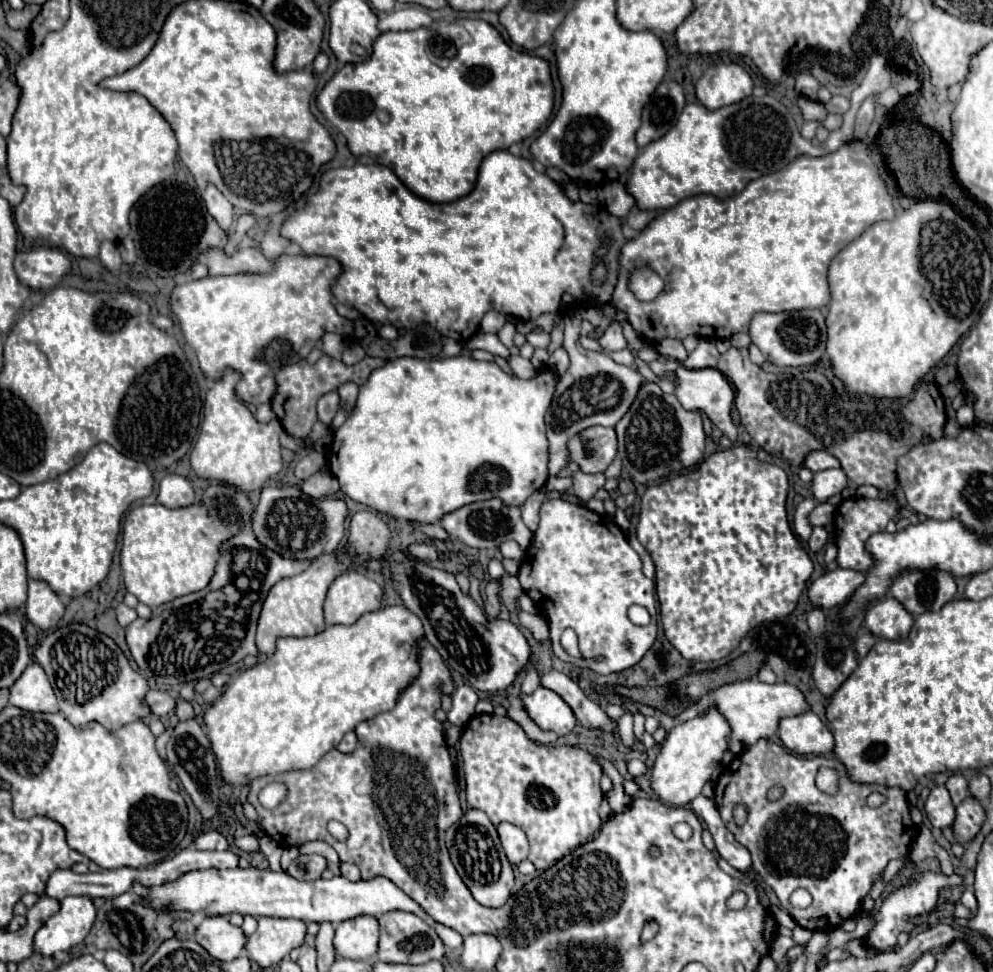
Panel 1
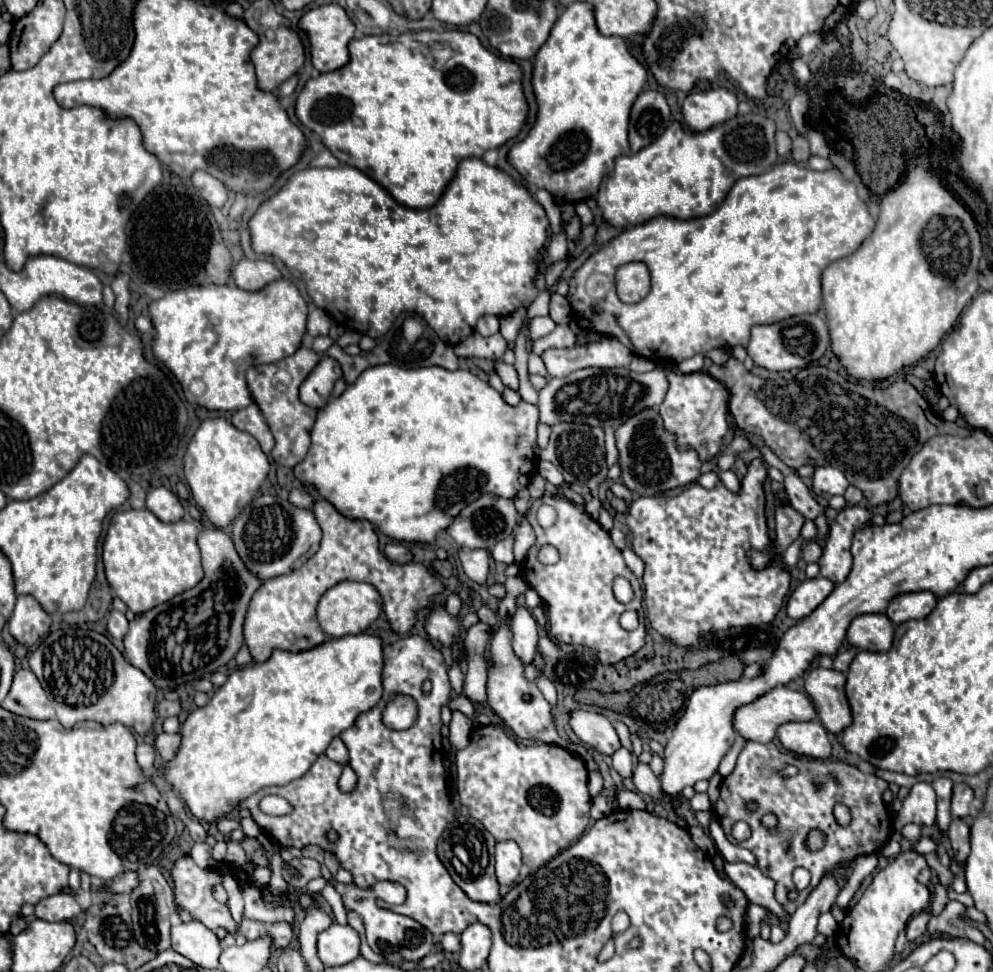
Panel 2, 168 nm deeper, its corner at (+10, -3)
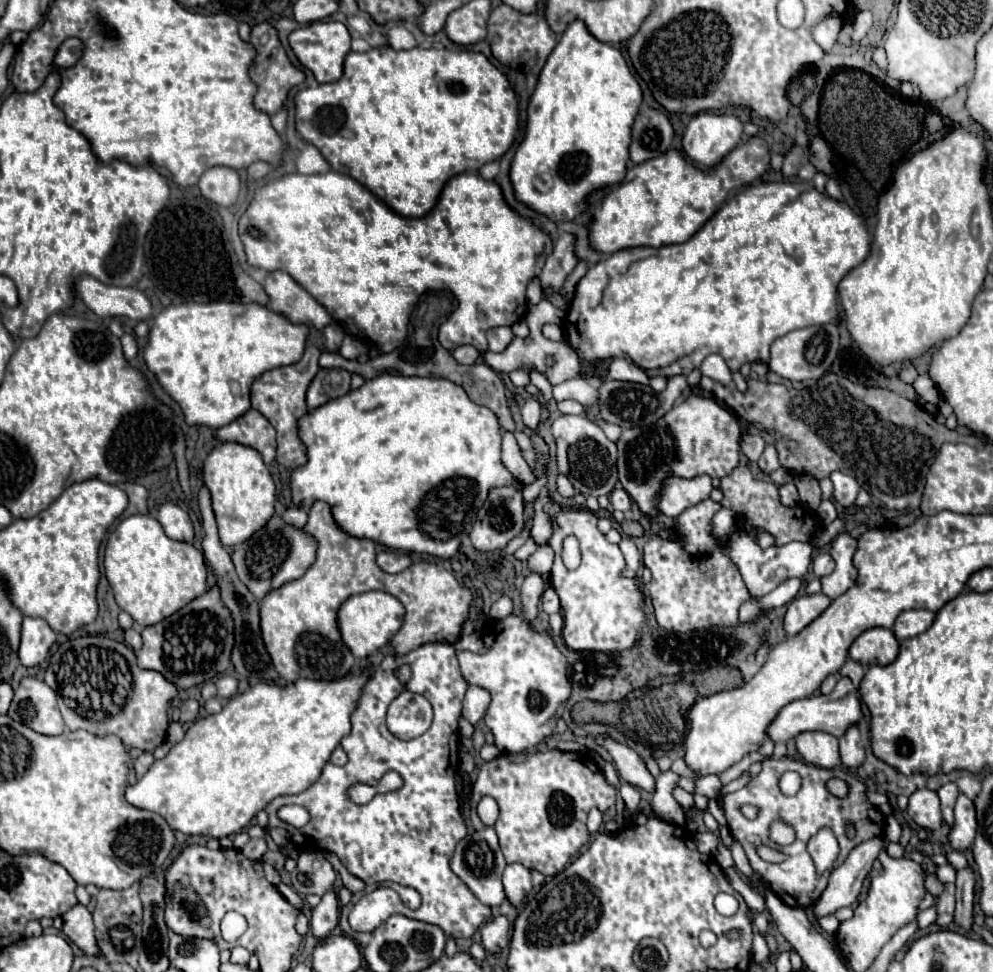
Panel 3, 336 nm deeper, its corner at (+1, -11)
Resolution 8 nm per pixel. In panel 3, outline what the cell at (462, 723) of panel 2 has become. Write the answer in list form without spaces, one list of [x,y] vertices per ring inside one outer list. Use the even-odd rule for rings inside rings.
[[[470,685],[468,691],[466,691],[466,697],[464,697],[464,709],[462,709],[462,715],[466,721],[470,721],[472,725],[476,725],[486,709],[490,705],[490,699],[488,699],[488,691],[478,687],[478,685]]]

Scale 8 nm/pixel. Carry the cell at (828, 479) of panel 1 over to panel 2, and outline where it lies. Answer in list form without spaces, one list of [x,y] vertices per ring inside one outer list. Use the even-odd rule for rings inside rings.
[[[817,467],[813,475],[813,491],[823,497],[831,499],[833,495],[843,495],[849,487],[849,481],[845,475],[835,467]]]

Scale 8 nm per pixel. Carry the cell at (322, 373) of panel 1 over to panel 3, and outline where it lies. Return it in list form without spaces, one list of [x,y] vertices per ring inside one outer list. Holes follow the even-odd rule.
[[[310,345],[310,347],[306,347],[306,353],[304,353],[304,357],[298,363],[266,371],[264,375],[254,379],[254,383],[252,383],[252,409],[260,411],[274,425],[274,429],[278,433],[278,455],[276,455],[276,461],[280,465],[288,467],[288,469],[298,469],[298,467],[302,467],[308,461],[306,445],[298,437],[298,421],[300,421],[300,417],[304,417],[308,413],[308,407],[306,407],[304,399],[306,399],[308,385],[312,383],[314,375],[320,369],[318,357],[320,357],[318,347]]]

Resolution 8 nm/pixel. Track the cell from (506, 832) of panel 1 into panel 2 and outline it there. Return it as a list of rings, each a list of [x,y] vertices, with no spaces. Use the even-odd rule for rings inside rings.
[[[501,841],[495,847],[495,871],[499,885],[511,885],[519,877],[521,851],[515,841]]]

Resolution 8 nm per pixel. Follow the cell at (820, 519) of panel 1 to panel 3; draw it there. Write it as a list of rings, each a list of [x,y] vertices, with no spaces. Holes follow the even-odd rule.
[[[724,507],[714,515],[712,519],[712,531],[714,535],[718,535],[718,539],[726,539],[730,543],[730,559],[734,559],[736,567],[740,569],[742,573],[742,579],[748,587],[748,591],[754,595],[754,597],[764,597],[768,595],[772,589],[776,589],[784,579],[790,579],[790,577],[804,577],[810,561],[812,561],[812,545],[810,543],[802,543],[802,541],[792,541],[788,545],[772,545],[768,549],[762,549],[754,537],[750,537],[744,529],[738,529],[736,525],[736,515],[728,509],[724,511]]]

